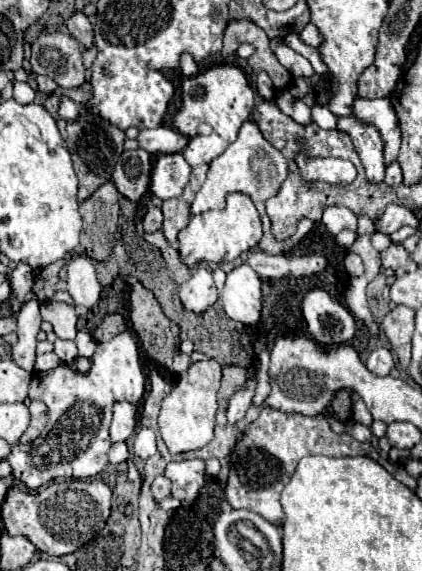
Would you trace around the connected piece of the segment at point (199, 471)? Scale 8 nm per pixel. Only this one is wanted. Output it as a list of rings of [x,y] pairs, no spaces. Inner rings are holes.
[[[201,459],[171,461],[165,469],[165,477],[171,481],[171,495],[175,499],[193,503],[201,485],[205,483],[205,461]]]

